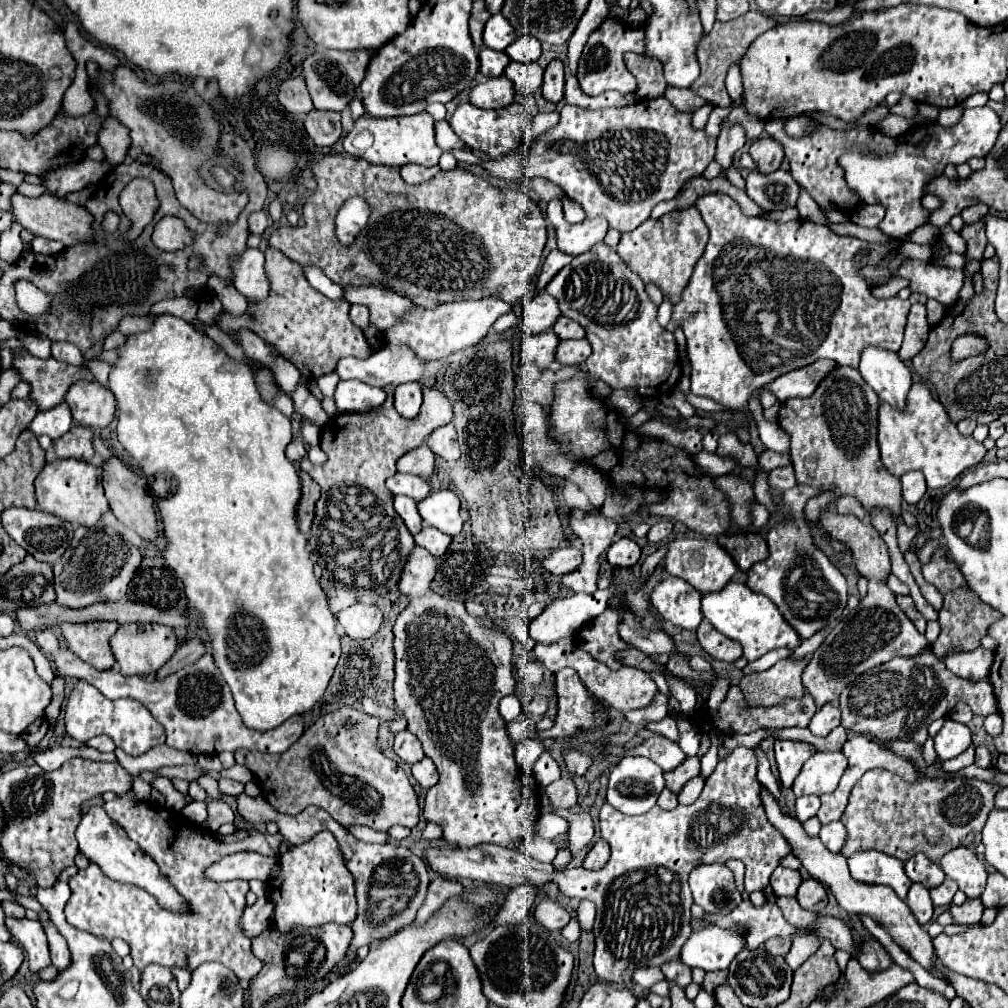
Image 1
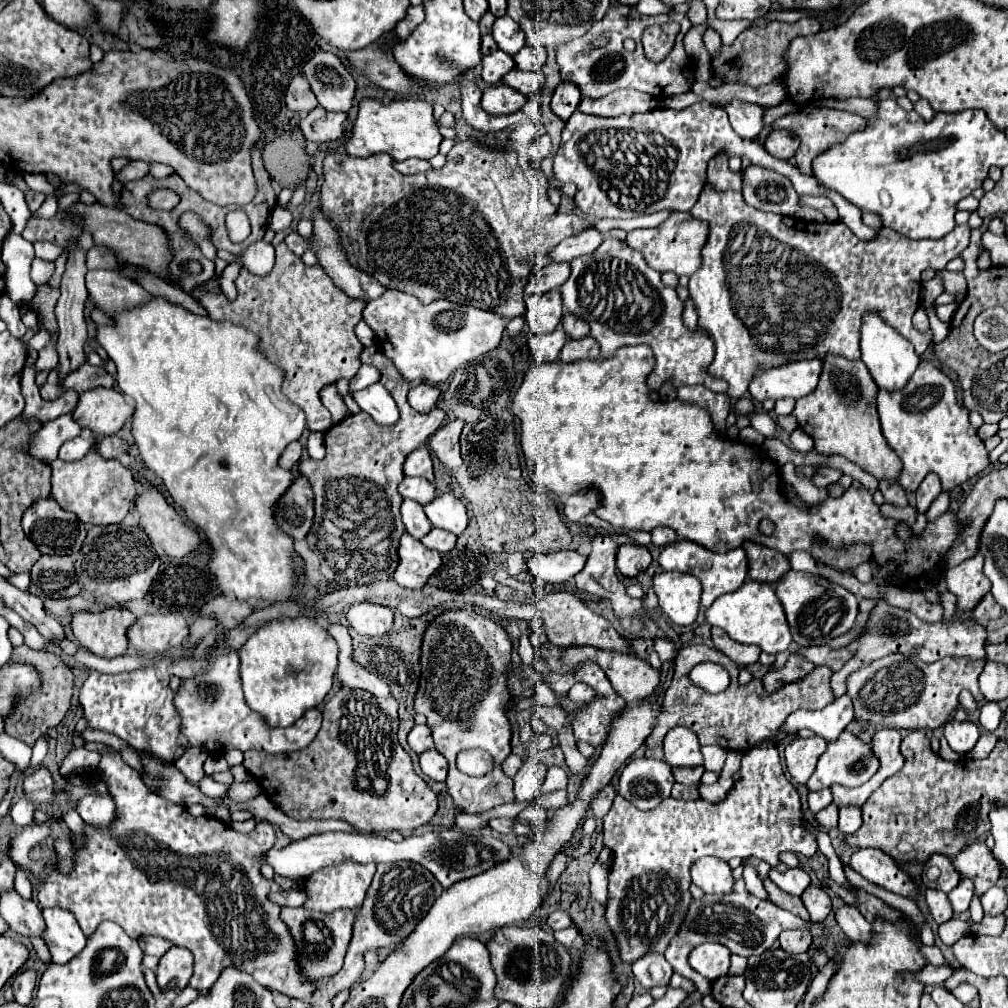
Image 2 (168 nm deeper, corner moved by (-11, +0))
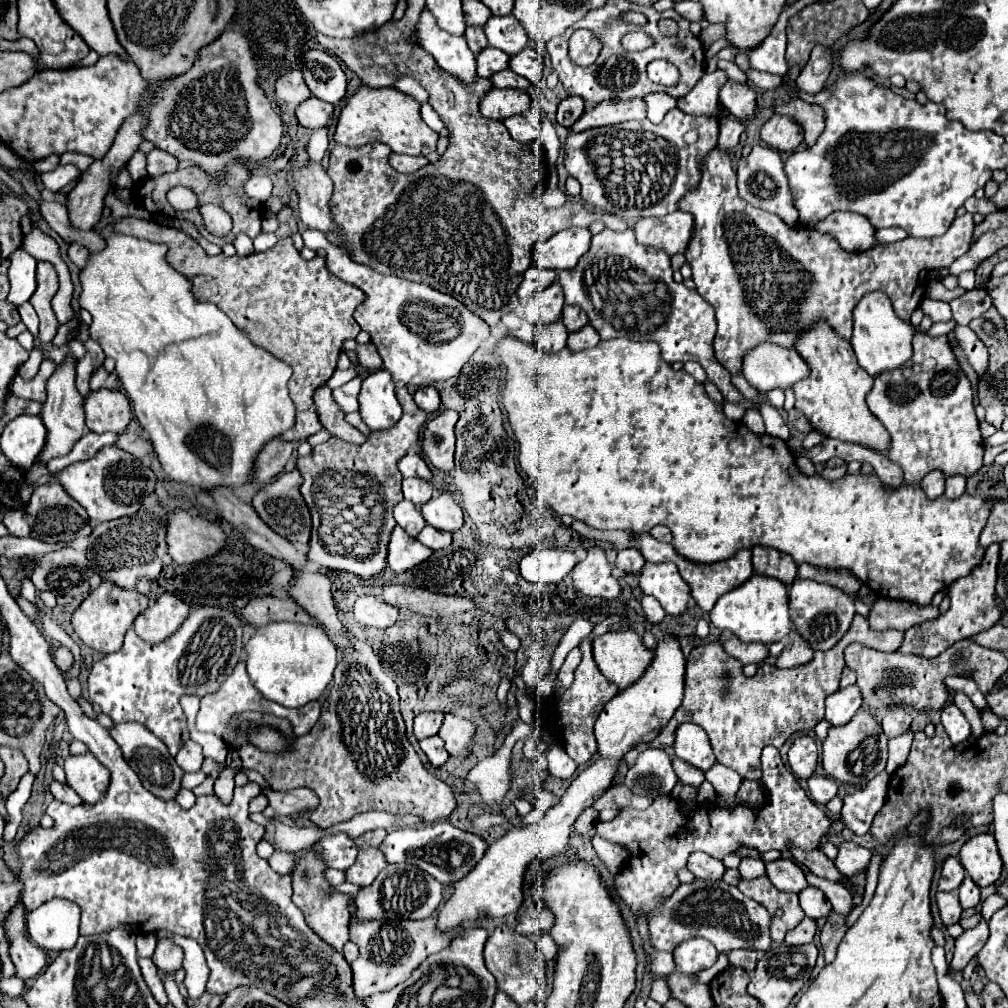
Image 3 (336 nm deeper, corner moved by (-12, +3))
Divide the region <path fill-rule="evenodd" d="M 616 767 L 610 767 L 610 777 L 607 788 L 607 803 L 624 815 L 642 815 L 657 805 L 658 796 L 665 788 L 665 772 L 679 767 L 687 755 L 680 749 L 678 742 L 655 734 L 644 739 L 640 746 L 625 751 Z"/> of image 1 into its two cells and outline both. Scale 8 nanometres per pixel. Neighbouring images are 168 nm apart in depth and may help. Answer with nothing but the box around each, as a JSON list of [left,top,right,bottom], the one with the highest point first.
[[625,734,687,772],[607,754,665,815]]

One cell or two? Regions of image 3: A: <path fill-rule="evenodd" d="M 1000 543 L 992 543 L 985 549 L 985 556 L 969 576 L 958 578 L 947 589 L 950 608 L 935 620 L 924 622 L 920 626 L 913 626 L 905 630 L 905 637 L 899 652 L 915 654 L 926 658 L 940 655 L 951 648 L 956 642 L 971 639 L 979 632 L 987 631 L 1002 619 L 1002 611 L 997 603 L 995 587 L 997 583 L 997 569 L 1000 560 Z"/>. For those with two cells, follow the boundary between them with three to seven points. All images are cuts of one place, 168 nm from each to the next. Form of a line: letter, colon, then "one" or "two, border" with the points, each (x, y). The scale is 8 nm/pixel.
A: one

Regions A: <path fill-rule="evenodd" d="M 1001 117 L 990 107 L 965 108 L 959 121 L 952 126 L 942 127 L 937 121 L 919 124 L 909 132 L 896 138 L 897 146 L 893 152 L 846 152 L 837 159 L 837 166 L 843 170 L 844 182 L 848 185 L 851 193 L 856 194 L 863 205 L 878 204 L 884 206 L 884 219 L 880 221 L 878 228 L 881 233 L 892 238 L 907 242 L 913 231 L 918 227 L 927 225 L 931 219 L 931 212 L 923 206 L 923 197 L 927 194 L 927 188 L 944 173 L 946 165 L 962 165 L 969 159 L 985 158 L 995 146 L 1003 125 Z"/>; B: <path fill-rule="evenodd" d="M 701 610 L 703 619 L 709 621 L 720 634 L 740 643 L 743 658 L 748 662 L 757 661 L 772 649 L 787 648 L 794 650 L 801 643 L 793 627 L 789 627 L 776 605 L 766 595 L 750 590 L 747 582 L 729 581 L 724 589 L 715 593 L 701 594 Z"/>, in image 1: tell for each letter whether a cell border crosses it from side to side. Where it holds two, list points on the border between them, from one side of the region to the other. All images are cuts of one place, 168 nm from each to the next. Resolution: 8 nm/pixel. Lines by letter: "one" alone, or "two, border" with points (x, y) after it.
A: one
B: one

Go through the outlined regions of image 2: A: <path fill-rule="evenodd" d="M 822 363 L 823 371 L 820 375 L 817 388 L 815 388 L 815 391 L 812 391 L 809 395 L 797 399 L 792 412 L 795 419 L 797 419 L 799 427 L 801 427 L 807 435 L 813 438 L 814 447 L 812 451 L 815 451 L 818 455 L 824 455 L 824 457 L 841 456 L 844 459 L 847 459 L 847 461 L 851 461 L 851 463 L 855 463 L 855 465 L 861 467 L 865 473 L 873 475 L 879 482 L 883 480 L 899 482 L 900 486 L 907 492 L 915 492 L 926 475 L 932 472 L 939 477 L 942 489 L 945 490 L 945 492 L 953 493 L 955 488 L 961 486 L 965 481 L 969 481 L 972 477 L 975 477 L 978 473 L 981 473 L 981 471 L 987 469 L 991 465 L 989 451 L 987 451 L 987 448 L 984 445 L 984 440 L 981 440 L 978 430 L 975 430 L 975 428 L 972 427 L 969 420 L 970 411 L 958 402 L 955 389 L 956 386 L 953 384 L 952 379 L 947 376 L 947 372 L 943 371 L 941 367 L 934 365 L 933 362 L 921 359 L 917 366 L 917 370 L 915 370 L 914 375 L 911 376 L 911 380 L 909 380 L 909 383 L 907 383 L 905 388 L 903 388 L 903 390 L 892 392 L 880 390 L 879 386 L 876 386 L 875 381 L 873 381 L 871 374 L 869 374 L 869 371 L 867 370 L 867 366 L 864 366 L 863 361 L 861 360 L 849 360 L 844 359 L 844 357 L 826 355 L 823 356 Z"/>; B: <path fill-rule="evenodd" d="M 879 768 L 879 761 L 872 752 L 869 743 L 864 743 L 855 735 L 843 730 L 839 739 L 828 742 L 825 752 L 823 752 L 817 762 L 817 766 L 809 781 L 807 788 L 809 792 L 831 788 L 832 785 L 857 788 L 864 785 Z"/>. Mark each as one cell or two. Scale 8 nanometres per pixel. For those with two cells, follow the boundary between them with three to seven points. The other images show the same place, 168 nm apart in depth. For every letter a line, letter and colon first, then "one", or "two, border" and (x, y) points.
A: two, border (879, 389), (875, 399), (875, 406), (882, 435), (902, 464), (899, 472), (899, 481)
B: one

